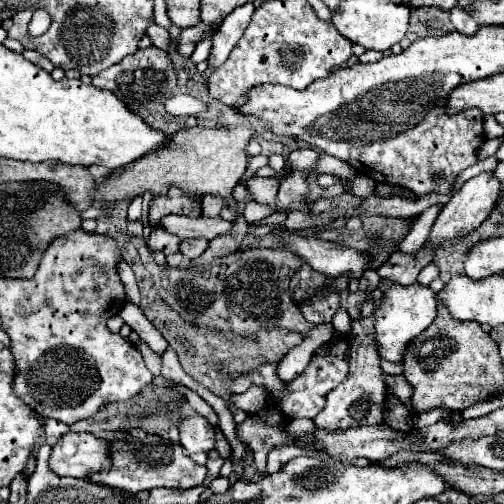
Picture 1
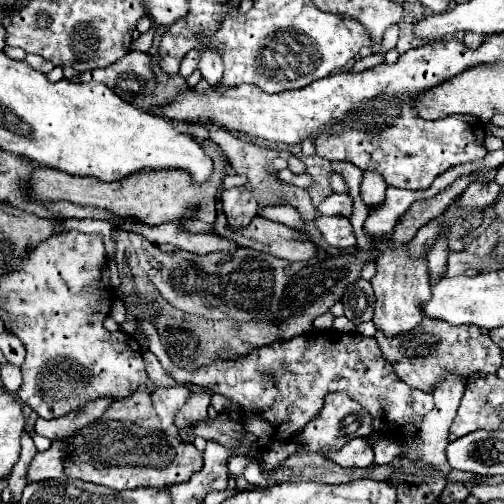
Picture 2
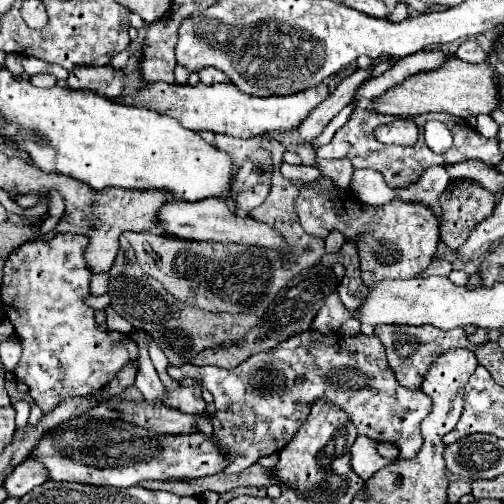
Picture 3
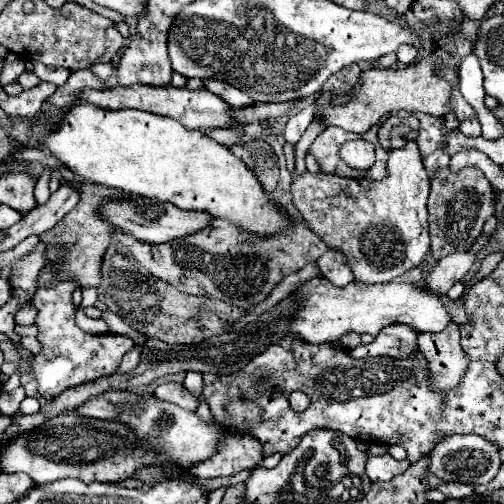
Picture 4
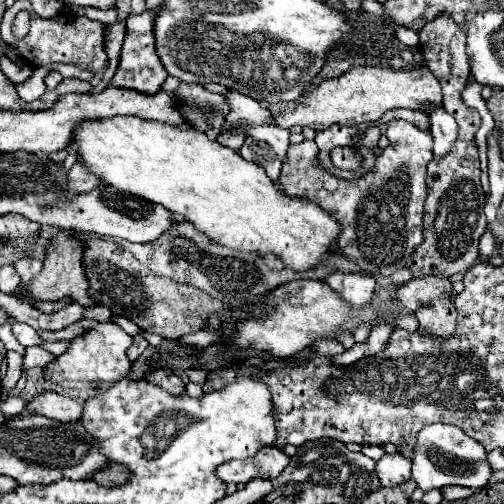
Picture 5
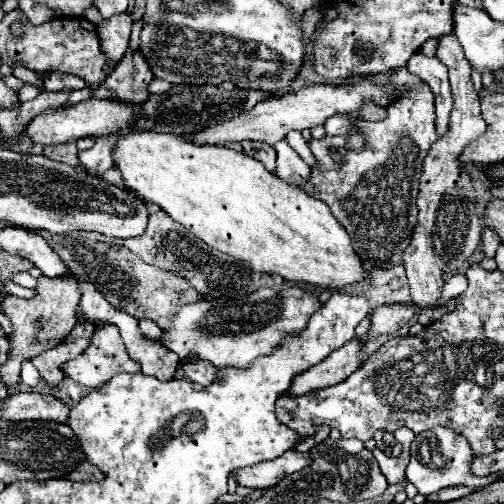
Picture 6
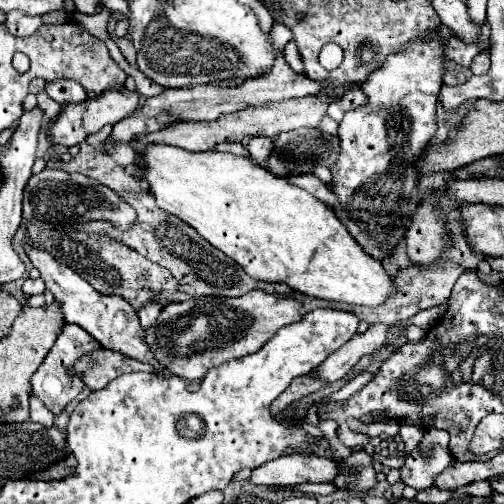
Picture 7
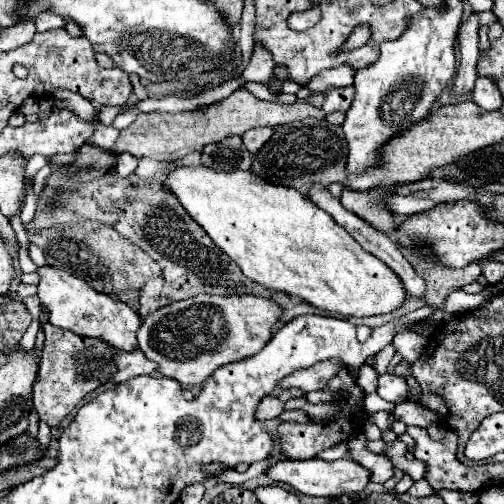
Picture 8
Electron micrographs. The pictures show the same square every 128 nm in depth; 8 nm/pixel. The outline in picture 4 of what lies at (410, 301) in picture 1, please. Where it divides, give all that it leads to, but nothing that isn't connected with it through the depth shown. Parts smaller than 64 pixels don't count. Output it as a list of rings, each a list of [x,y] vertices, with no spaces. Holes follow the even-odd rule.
[[[410,140],[404,148],[392,150],[388,158],[388,176],[380,182],[374,182],[370,190],[364,190],[352,178],[340,178],[336,174],[310,174],[296,176],[292,180],[292,204],[302,214],[306,226],[320,236],[328,248],[340,248],[348,256],[348,266],[352,268],[358,282],[392,282],[404,272],[420,266],[430,252],[430,236],[428,236],[428,192],[430,178],[422,164],[418,146]]]

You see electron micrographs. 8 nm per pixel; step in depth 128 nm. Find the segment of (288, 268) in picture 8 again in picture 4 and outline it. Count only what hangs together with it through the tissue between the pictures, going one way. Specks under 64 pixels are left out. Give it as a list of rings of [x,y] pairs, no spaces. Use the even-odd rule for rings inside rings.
[[[46,102],[40,114],[46,118],[60,118],[58,126],[44,136],[44,148],[48,148],[62,166],[66,166],[72,174],[86,182],[118,188],[134,196],[154,198],[162,202],[168,200],[182,210],[206,210],[214,218],[226,218],[228,222],[250,232],[278,234],[288,228],[288,220],[284,218],[284,214],[274,208],[274,204],[270,204],[268,194],[264,194],[256,176],[238,156],[234,156],[226,146],[218,144],[206,134],[198,130],[186,130],[172,118],[150,114],[144,110],[104,110],[88,102],[78,102],[68,108],[56,108],[54,104]]]

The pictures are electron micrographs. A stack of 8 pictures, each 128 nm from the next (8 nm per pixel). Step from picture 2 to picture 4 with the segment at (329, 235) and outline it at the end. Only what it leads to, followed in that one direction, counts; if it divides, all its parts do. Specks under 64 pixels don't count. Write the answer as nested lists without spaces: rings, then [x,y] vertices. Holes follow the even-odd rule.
[[[328,250],[324,256],[320,256],[318,266],[324,274],[324,278],[328,278],[334,286],[346,286],[350,282],[354,282],[354,274],[346,264],[346,256],[340,250]]]

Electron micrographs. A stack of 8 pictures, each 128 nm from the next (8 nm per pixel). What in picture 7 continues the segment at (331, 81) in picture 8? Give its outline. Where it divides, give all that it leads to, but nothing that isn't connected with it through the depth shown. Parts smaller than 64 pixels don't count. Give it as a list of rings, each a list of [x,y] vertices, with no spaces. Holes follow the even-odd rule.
[[[274,22],[271,30],[272,44],[278,52],[283,52],[286,44],[292,40],[291,29],[286,24]],[[278,58],[268,76],[246,80],[244,84],[240,84],[236,88],[216,88],[212,84],[198,84],[198,86],[192,86],[192,88],[178,88],[178,90],[168,88],[162,94],[158,94],[154,98],[148,98],[144,102],[144,106],[140,110],[136,110],[134,114],[116,122],[114,128],[112,128],[112,134],[110,134],[110,142],[112,144],[128,144],[136,136],[158,132],[166,126],[176,124],[176,122],[216,120],[222,114],[238,112],[238,110],[248,108],[248,106],[260,106],[260,104],[266,104],[266,102],[280,102],[280,100],[288,100],[288,98],[304,98],[304,96],[310,96],[310,94],[320,94],[322,88],[326,88],[324,82],[316,82],[316,80],[310,80],[308,76],[304,76],[304,74],[296,74],[286,64],[284,58]]]

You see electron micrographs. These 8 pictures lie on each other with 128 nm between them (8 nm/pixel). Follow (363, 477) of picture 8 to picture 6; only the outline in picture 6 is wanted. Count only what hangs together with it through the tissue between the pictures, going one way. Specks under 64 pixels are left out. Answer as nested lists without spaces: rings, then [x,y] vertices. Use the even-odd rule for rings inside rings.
[[[284,452],[284,456],[278,456],[276,460],[266,460],[266,462],[248,466],[248,468],[238,468],[236,472],[232,472],[232,476],[236,478],[236,482],[240,486],[270,488],[270,486],[278,484],[284,476],[294,474],[294,472],[306,468],[308,464],[310,464],[308,454]]]

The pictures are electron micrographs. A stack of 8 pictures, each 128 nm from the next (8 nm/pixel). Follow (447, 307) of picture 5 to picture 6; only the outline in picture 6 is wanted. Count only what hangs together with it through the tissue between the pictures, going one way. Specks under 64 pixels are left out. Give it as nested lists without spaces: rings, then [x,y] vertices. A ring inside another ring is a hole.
[[[446,34],[438,38],[436,58],[448,66],[450,88],[452,88],[452,112],[450,112],[450,130],[438,138],[438,142],[430,148],[424,158],[424,172],[420,178],[420,194],[418,194],[418,224],[414,228],[414,236],[410,246],[404,252],[404,268],[412,292],[412,300],[418,310],[434,308],[442,298],[444,276],[454,274],[468,262],[468,258],[476,252],[482,242],[482,218],[476,210],[476,190],[474,180],[470,176],[470,166],[460,160],[462,150],[480,138],[486,130],[484,118],[480,114],[480,98],[474,92],[470,72],[464,50],[454,34]]]

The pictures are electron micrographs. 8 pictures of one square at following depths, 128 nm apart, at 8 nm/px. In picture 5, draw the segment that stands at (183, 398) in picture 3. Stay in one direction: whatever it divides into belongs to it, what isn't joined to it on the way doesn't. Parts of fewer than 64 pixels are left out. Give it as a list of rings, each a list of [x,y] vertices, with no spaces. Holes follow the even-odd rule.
[[[156,370],[156,372],[150,372],[146,376],[148,382],[164,388],[168,394],[172,396],[182,396],[184,394],[184,382],[174,374],[174,372],[168,372],[168,370]]]

